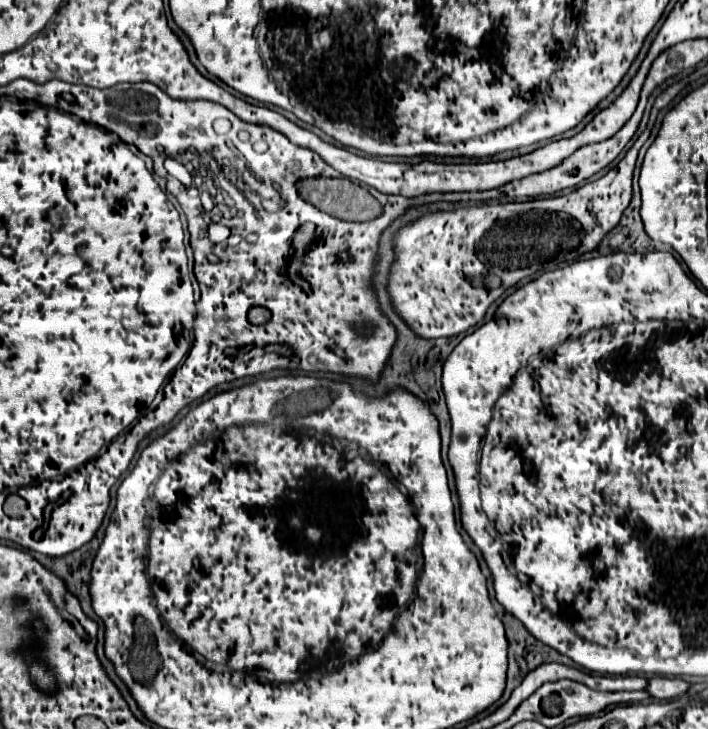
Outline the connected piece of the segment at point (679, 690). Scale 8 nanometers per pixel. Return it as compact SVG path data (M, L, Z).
M649 678L649 688L647 692L657 698L657 700L673 700L677 696L683 696L689 690L689 682L681 680L681 678Z

